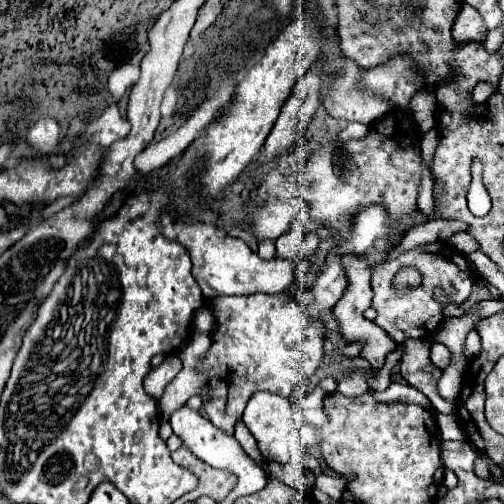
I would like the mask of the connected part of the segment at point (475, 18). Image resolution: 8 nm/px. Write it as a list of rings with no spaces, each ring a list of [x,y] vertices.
[[[463,5],[459,11],[459,17],[455,19],[455,27],[453,27],[453,37],[455,41],[485,41],[487,35],[487,27],[481,19],[481,15],[471,7],[471,5]]]

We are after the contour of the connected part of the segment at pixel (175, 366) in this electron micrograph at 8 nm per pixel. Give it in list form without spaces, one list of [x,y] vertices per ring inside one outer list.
[[[167,355],[167,359],[153,369],[147,377],[145,377],[145,391],[149,397],[153,397],[157,403],[165,391],[165,387],[175,379],[175,376],[181,371],[182,362],[179,355]]]

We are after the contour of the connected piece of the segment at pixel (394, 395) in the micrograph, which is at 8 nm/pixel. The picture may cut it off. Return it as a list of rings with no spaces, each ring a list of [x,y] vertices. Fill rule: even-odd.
[[[391,383],[383,393],[369,391],[379,403],[401,403],[401,383]]]

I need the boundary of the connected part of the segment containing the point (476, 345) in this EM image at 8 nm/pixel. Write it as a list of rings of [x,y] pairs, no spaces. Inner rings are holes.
[[[476,330],[468,333],[465,344],[464,352],[468,359],[476,357],[481,351],[481,340]]]

